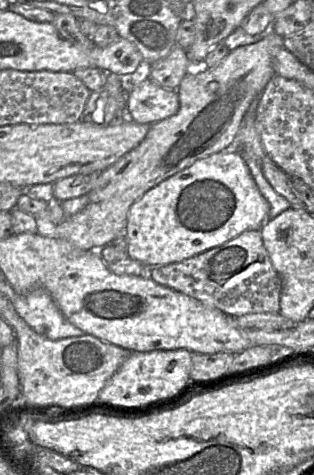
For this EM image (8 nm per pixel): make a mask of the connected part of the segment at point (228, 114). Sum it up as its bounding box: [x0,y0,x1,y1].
[56,29,285,251]

